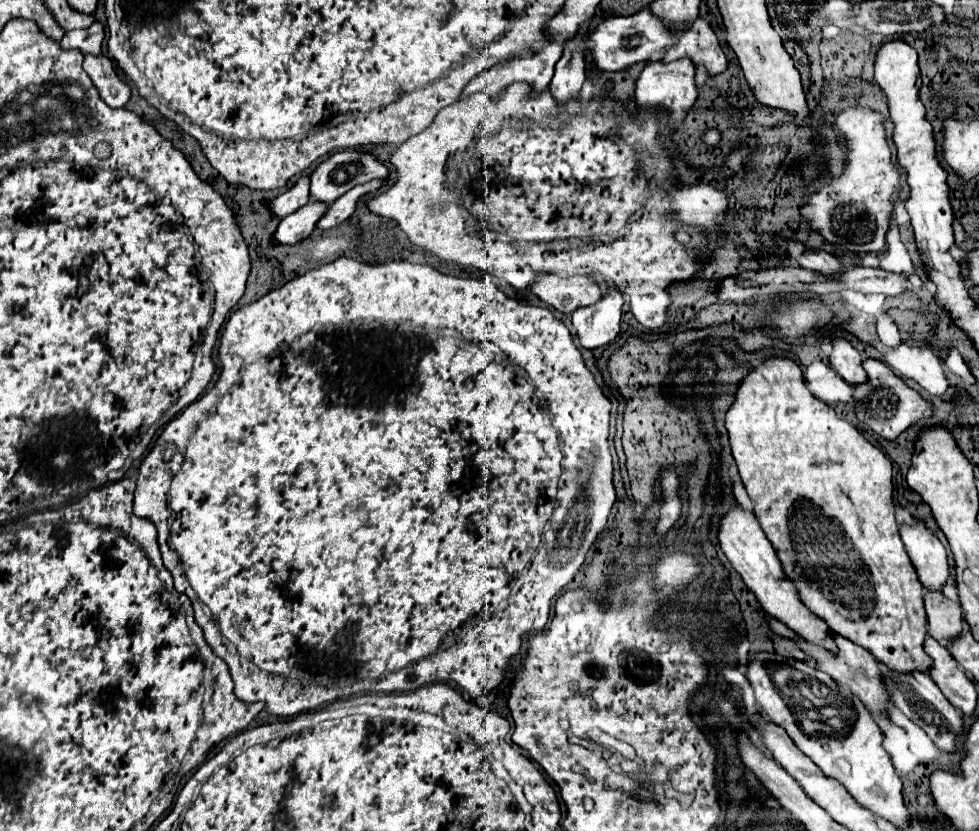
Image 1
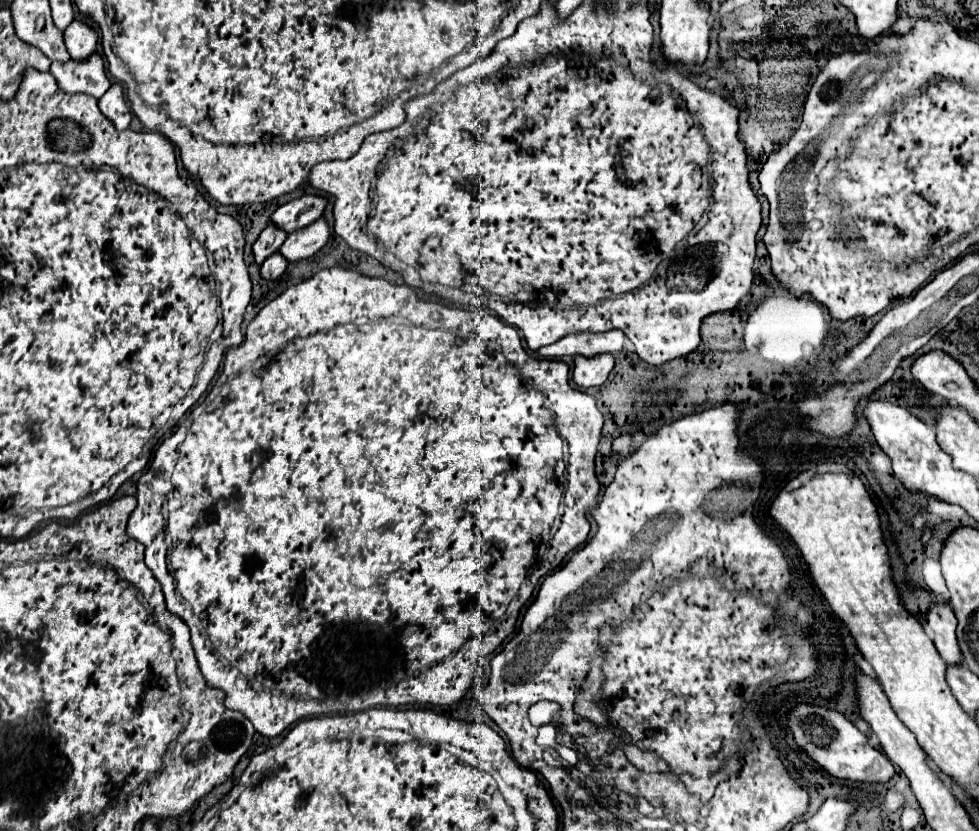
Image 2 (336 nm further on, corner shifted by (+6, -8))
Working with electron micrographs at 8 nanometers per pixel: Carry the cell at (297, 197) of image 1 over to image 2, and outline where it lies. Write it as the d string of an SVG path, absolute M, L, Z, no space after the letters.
M272 224L268 228L264 228L252 246L256 264L260 266L268 256L276 254L280 250L280 246L284 244L284 240L286 240L286 236L280 232L280 228L272 228Z

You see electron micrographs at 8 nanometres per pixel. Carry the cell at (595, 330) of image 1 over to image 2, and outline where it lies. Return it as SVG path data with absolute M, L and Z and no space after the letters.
M584 356L574 358L574 384L582 388L602 386L614 368L614 356L598 356L598 360L584 360Z

